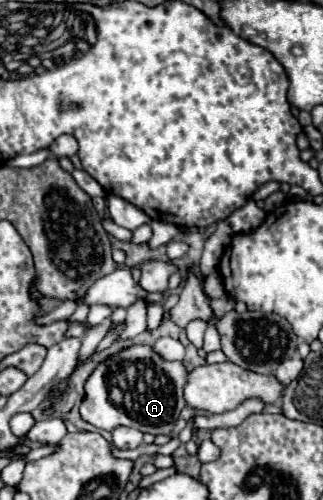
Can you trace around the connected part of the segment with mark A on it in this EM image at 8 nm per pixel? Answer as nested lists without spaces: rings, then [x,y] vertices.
[[[148,344],[128,346],[96,364],[84,384],[80,416],[84,422],[108,432],[118,426],[128,426],[154,436],[170,436],[178,414],[186,408],[186,378],[188,370],[184,362],[166,362],[160,354],[154,354],[154,348]]]

